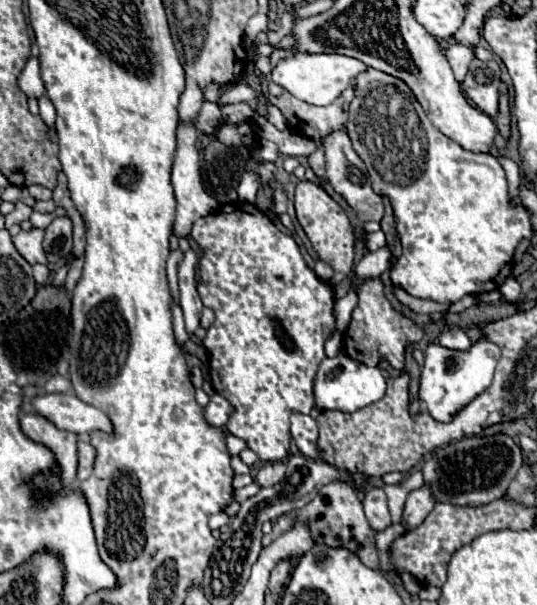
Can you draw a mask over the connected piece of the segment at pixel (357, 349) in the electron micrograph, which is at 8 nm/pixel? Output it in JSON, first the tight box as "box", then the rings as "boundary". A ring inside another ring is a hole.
{"box":[344,278,424,368],"boundary":[[[352,278],[352,284],[358,288],[360,300],[358,300],[358,306],[352,312],[352,320],[344,332],[346,354],[358,362],[364,362],[366,366],[376,366],[376,364],[380,364],[380,360],[388,360],[394,368],[402,368],[406,344],[421,341],[424,337],[422,330],[412,320],[408,320],[406,316],[402,316],[400,312],[396,312],[392,308],[388,298],[384,296],[380,278],[372,278],[362,284],[358,284],[358,280]]]}

